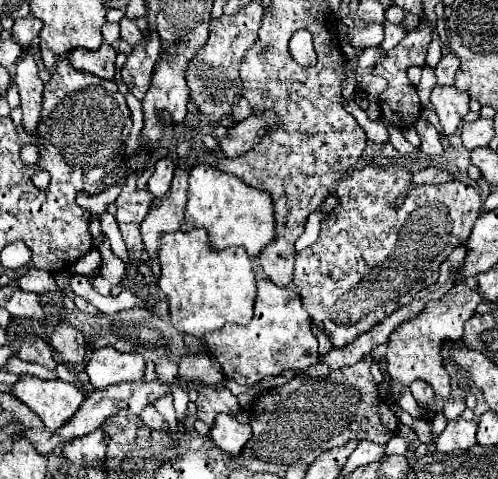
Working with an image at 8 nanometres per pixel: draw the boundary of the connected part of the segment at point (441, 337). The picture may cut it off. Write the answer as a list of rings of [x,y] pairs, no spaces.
[[[458,283],[442,299],[428,301],[422,309],[426,313],[402,323],[398,329],[392,331],[386,359],[388,359],[388,371],[392,375],[392,391],[396,397],[414,379],[424,379],[426,383],[430,383],[436,395],[440,395],[442,399],[450,397],[450,375],[444,369],[444,359],[440,355],[440,349],[442,343],[460,339],[458,335],[464,333],[464,323],[476,313],[476,307],[480,303],[482,303],[480,291],[470,289],[466,283]]]

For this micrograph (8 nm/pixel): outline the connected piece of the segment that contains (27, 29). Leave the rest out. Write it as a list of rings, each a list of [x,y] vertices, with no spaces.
[[[24,17],[14,21],[12,33],[14,33],[14,39],[22,45],[22,49],[28,49],[32,39],[38,37],[40,29],[42,29],[42,21],[38,21],[36,17]]]

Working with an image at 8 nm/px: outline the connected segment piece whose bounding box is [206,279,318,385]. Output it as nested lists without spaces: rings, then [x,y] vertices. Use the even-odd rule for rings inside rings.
[[[260,279],[256,287],[260,305],[254,305],[252,321],[246,327],[227,323],[213,332],[213,341],[206,341],[223,374],[240,385],[254,385],[264,377],[282,375],[286,369],[308,369],[318,363],[318,341],[312,333],[312,319],[302,305],[302,297],[292,287],[280,289],[268,279]]]

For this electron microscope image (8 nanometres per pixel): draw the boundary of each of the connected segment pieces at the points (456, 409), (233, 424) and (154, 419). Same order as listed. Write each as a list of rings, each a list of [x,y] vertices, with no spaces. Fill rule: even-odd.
[[[452,399],[452,401],[446,401],[442,411],[446,415],[446,419],[458,419],[462,413],[464,413],[466,405],[464,405],[464,399]]]
[[[220,413],[216,417],[216,423],[210,431],[212,441],[224,449],[228,455],[240,455],[244,445],[248,443],[248,439],[252,437],[252,427],[250,425],[242,425],[236,419],[232,419],[230,415]]]
[[[148,405],[148,407],[140,413],[140,419],[142,419],[144,425],[148,425],[150,429],[166,429],[164,417],[162,417],[152,405]]]

